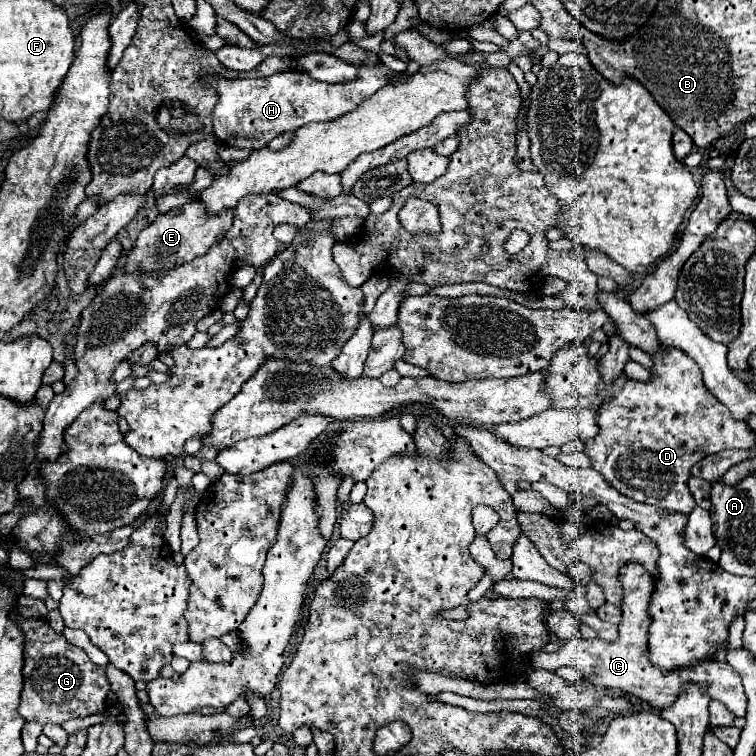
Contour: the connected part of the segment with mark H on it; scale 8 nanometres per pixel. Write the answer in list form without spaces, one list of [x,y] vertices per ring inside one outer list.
[[[380,63],[372,67],[360,67],[360,73],[354,81],[342,83],[316,81],[308,77],[308,73],[294,69],[270,75],[266,79],[228,79],[222,75],[204,75],[200,77],[200,85],[218,93],[218,101],[212,111],[214,135],[218,141],[226,147],[256,151],[286,131],[294,131],[314,121],[332,121],[348,111],[354,111],[364,99],[372,97],[372,93],[390,83],[394,77],[402,75],[404,73],[394,73]]]

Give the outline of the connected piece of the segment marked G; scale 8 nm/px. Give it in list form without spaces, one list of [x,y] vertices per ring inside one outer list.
[[[18,609],[10,613],[10,619],[24,631],[24,689],[20,695],[20,715],[26,721],[64,723],[68,719],[82,719],[104,711],[110,685],[102,665],[90,661],[90,657],[76,645],[68,643],[64,635],[56,633],[46,619],[24,619]]]

